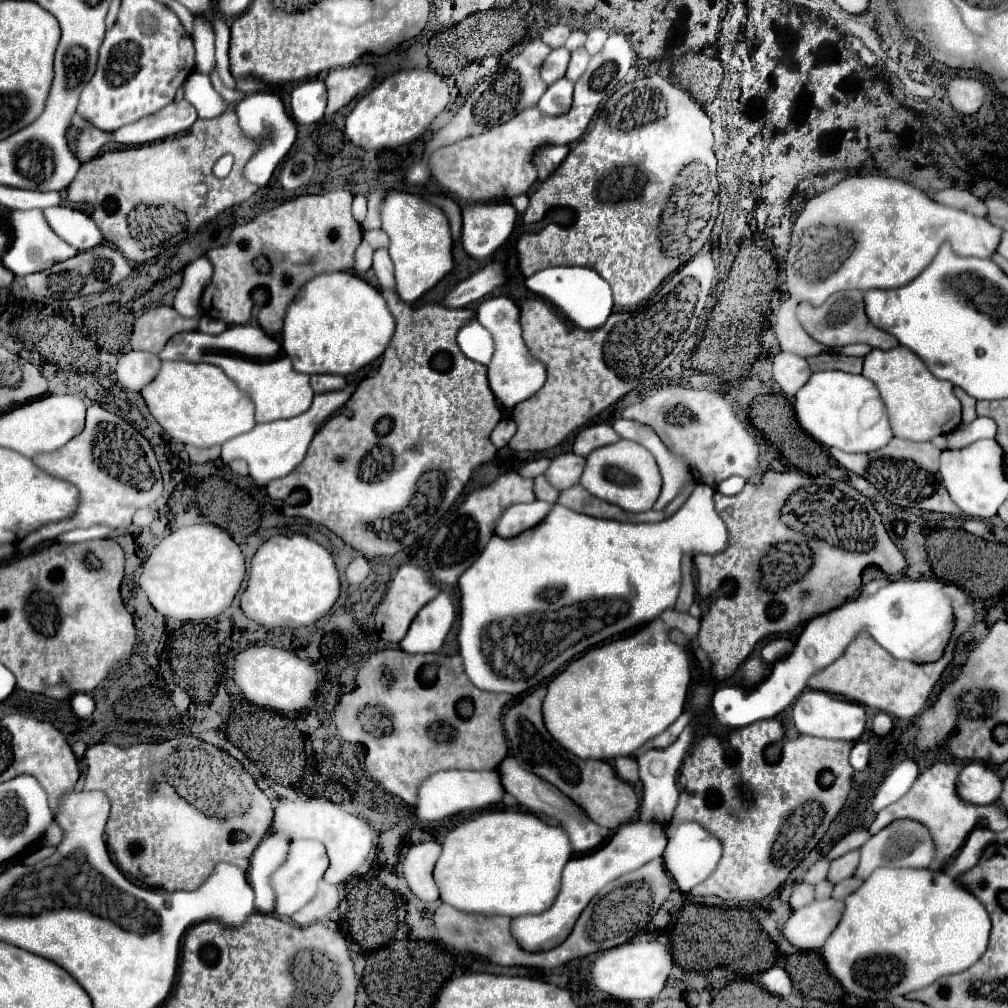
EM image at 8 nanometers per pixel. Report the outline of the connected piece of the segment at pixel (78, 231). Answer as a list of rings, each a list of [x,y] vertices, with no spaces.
[[[69,205],[47,207],[43,209],[43,217],[47,217],[47,225],[51,225],[51,229],[77,251],[87,251],[103,241],[93,219],[79,209]]]

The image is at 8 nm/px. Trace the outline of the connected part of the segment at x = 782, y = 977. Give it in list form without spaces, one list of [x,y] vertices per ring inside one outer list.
[[[771,967],[769,971],[765,971],[763,975],[761,975],[761,985],[769,991],[769,993],[773,993],[773,995],[777,995],[777,997],[789,997],[791,995],[791,991],[793,991],[793,985],[791,985],[791,977],[787,977],[787,973],[785,973],[785,969],[783,967]]]

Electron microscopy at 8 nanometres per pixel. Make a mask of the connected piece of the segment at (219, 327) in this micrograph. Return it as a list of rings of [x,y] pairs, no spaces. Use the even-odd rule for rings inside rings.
[[[203,317],[199,321],[199,331],[203,333],[211,333],[211,335],[217,335],[217,333],[223,333],[225,331],[225,321],[219,321],[219,319],[209,319],[209,317]]]

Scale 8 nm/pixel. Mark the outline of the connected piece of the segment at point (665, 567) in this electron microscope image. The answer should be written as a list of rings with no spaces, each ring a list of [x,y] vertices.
[[[555,505],[553,511],[533,529],[523,531],[517,537],[503,539],[493,535],[483,553],[475,559],[475,563],[461,575],[459,579],[459,589],[461,589],[461,627],[459,627],[459,655],[463,657],[465,671],[473,685],[477,685],[483,691],[493,691],[493,693],[511,693],[511,695],[521,695],[547,677],[555,675],[565,663],[575,659],[577,655],[585,653],[587,649],[631,629],[643,623],[653,621],[657,615],[661,615],[665,609],[673,607],[677,597],[679,597],[679,587],[681,587],[681,569],[679,569],[679,557],[675,545],[671,547],[661,531],[661,523],[627,523],[627,521],[613,521],[613,519],[597,519],[589,517],[577,511],[571,511],[563,505]]]

